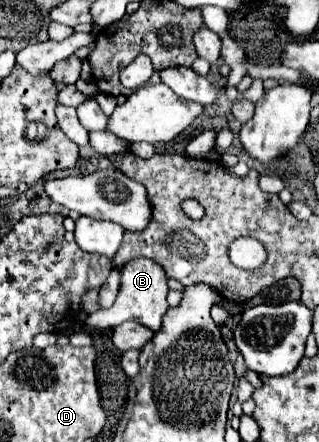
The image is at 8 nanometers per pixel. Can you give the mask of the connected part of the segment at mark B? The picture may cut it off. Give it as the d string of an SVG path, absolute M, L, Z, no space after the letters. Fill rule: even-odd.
M141 256L141 258L133 258L127 264L123 264L123 268L119 272L121 272L121 288L119 288L119 296L117 296L115 304L107 310L93 312L85 320L85 324L103 330L119 326L121 320L135 320L135 322L151 328L153 332L157 332L161 328L161 318L169 308L169 304L167 304L169 286L167 286L165 270L157 262Z

